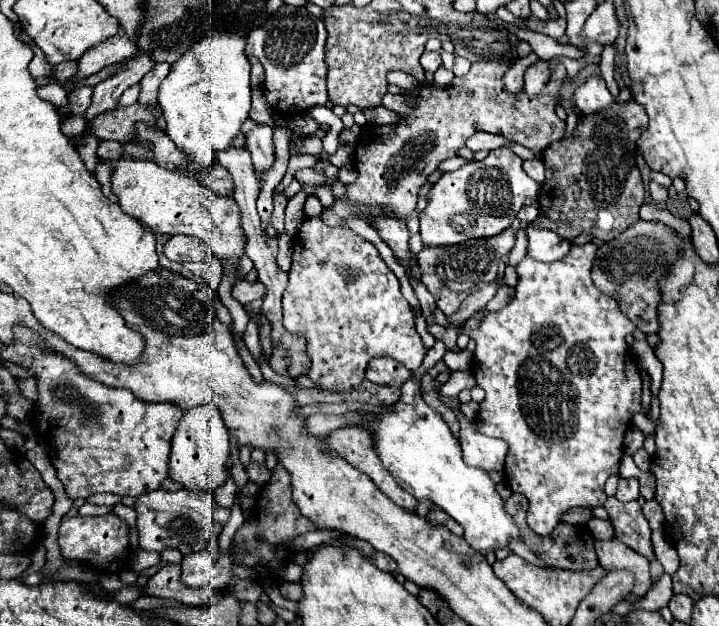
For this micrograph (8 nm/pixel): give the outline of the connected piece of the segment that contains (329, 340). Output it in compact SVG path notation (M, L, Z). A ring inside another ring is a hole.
M313 217L313 219L305 219L299 233L295 235L293 240L293 253L291 271L289 271L289 285L283 293L283 325L289 333L297 335L297 337L303 337L305 339L305 345L307 345L307 357L309 357L309 371L305 373L313 383L315 383L315 389L321 389L321 391L335 391L335 393L345 393L345 391L353 391L361 385L363 377L365 377L365 367L367 363L373 359L373 357L381 357L381 355L387 355L387 357L393 357L397 359L399 363L403 363L407 369L415 371L423 357L425 357L425 345L415 329L415 315L409 307L409 303L405 301L405 297L401 295L399 291L399 281L395 277L395 273L385 265L385 261L381 259L379 251L375 249L373 243L369 243L367 239L363 239L361 235L357 235L355 231L351 231L349 227L327 227L319 217Z

